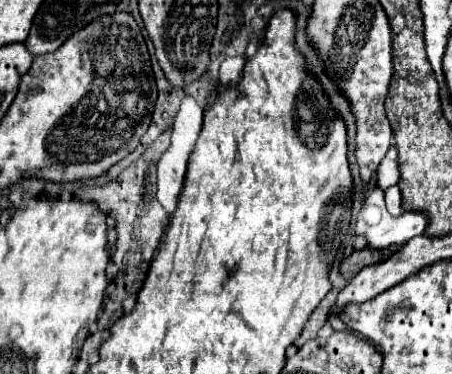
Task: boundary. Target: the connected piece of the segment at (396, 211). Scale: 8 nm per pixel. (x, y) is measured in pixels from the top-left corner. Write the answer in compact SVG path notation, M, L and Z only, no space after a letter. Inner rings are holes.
M396 185L390 187L390 189L386 189L386 209L394 217L398 217L398 215L404 213L404 209L402 209L402 195L400 195L400 189Z

